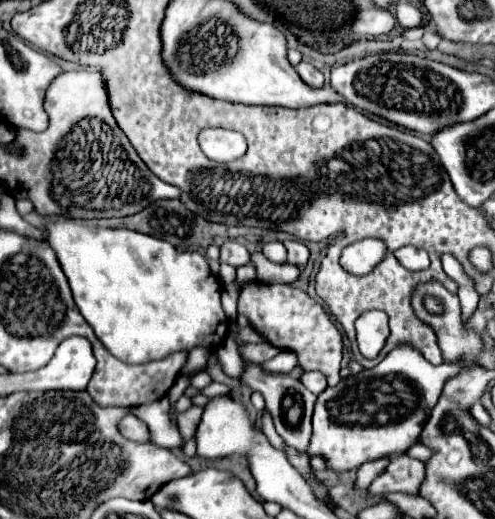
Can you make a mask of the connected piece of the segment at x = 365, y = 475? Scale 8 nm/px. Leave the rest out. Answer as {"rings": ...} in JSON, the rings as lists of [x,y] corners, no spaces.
{"rings":[[[377,459],[373,463],[365,463],[363,467],[359,467],[357,479],[355,479],[355,489],[365,491],[369,487],[369,483],[377,477],[377,473],[381,473],[381,469],[385,469],[385,461],[387,459]]]}

